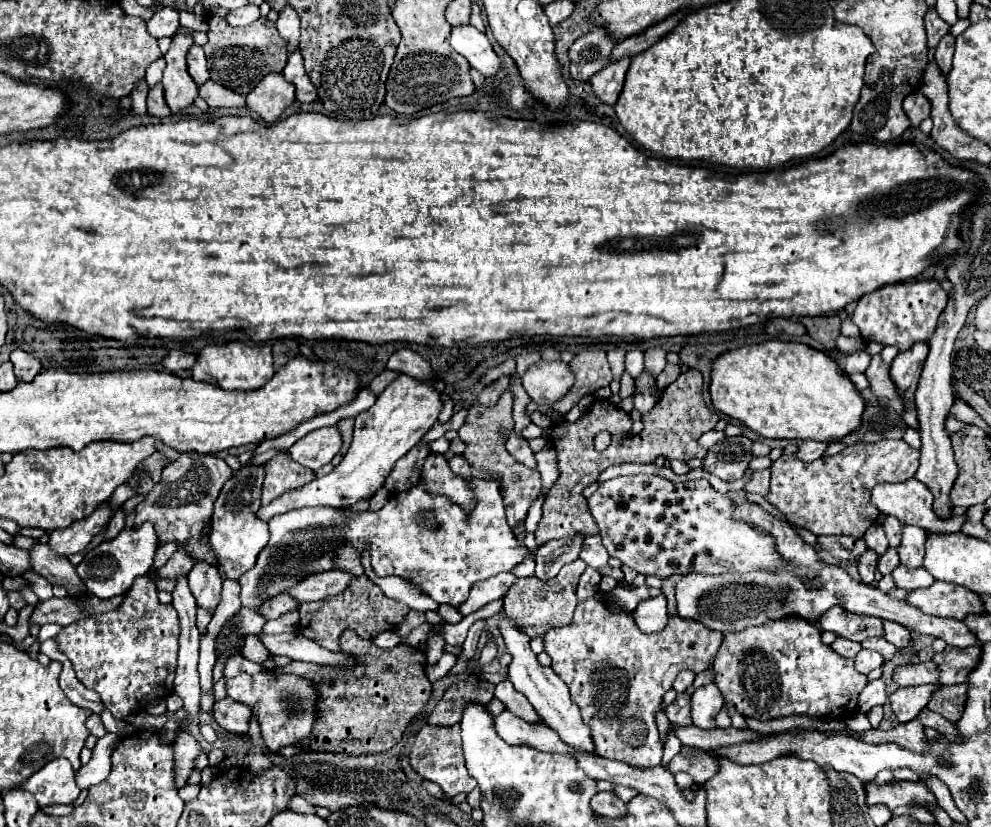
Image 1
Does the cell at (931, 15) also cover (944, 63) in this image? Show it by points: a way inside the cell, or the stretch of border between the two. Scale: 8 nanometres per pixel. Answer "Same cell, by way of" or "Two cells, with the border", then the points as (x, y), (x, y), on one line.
Two cells, with the border (935, 49), (935, 47), (940, 43), (940, 40), (946, 34), (949, 33)

